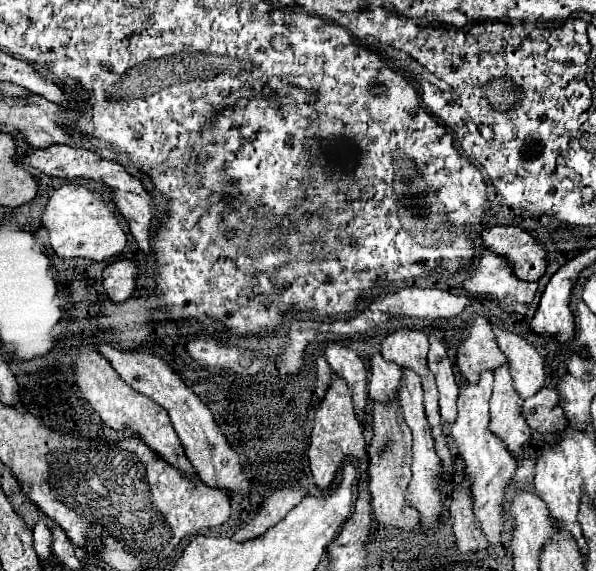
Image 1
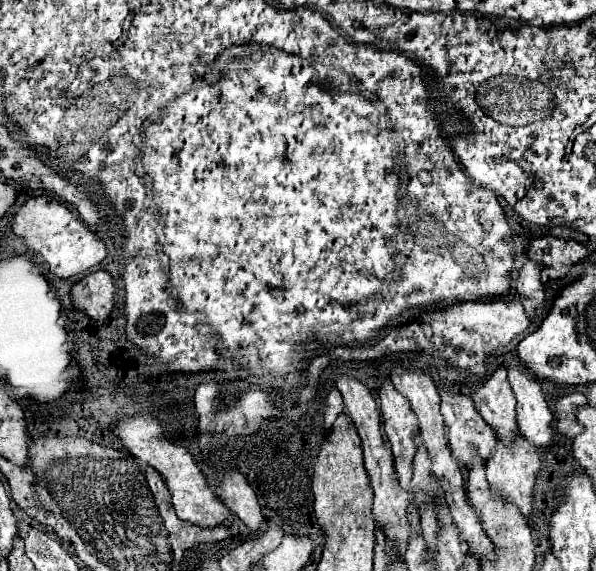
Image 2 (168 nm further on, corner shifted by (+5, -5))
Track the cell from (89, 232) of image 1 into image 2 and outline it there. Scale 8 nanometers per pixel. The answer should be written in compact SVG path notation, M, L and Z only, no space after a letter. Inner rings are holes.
M40 195L26 201L16 213L12 229L16 235L24 237L26 247L40 253L50 265L50 271L62 279L88 271L90 267L98 265L108 253L104 241L94 231L90 231L90 227L80 221L60 199L52 195Z

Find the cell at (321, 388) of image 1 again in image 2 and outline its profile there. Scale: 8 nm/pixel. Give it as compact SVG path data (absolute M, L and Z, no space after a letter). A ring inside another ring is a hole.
M332 387L328 397L326 397L326 407L324 407L324 425L326 425L326 429L332 427L334 419L342 413L342 409L344 409L342 407L342 395L336 387Z

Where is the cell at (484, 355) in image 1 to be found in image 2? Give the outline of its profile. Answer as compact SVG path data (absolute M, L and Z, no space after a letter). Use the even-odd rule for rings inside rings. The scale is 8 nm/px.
M498 367L488 379L484 379L480 387L470 393L470 397L478 413L498 433L502 441L510 441L518 433L514 411L516 399L510 389L504 367Z

